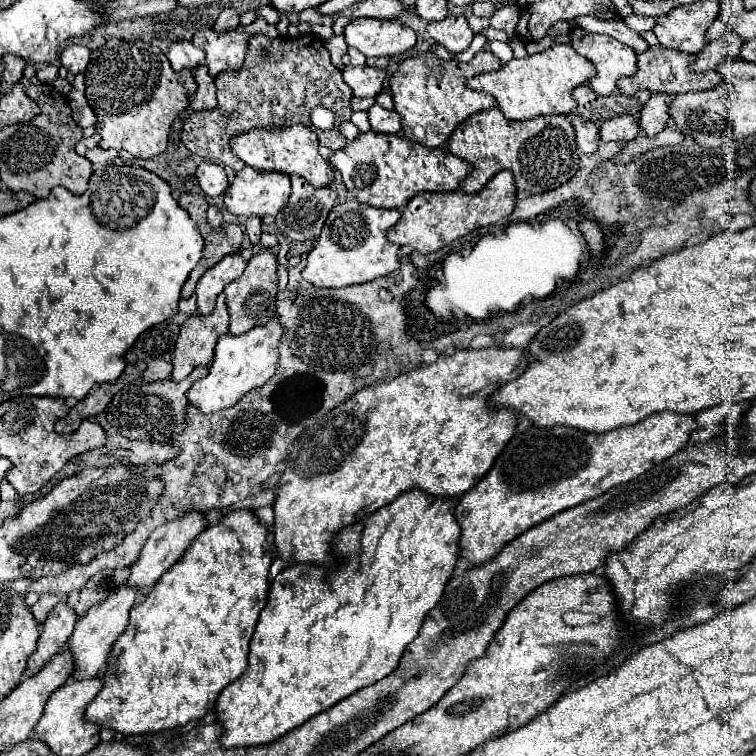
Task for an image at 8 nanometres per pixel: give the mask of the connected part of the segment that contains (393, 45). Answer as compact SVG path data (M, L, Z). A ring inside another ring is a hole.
M353 19L345 27L345 41L363 55L399 55L415 45L415 31L399 21Z

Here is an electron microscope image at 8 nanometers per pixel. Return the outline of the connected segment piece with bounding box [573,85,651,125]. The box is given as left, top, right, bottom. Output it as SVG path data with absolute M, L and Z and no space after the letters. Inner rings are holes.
M579 85L573 89L573 99L577 101L575 115L585 117L589 121L595 121L601 125L603 121L615 117L615 115L637 115L641 107L649 101L649 91L637 91L633 97L623 93L611 93L611 95L595 95L587 85Z

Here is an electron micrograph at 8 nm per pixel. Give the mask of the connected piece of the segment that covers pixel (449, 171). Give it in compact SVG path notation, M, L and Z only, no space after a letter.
M373 131L361 133L347 143L345 149L335 151L329 163L341 173L347 191L353 193L359 203L387 209L405 207L407 201L421 191L455 191L469 171L469 163L445 147L433 149L401 135L381 135Z

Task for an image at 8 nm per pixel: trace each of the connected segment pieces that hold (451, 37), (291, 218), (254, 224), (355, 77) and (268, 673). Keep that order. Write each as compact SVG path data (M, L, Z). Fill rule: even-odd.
M445 17L443 21L431 21L427 23L427 33L433 37L435 43L443 45L449 53L465 51L471 45L473 31L467 25L465 17Z
M291 175L293 191L287 207L277 215L275 225L279 233L295 243L315 241L321 227L337 201L337 191L327 187L313 187L299 175Z
M249 217L247 223L245 223L245 233L249 235L249 241L253 245L257 245L259 237L261 237L261 219L259 217Z
M345 65L343 79L353 89L355 97L377 97L383 89L385 71L383 69L373 69L369 65L365 65L365 67Z
M421 491L403 493L391 505L385 505L379 511L375 511L369 519L357 521L355 525L351 525L351 527L347 527L345 531L339 533L339 537L335 539L335 553L339 557L343 557L343 561L341 561L341 565L337 569L327 571L327 569L317 567L317 565L297 563L297 565L291 565L291 567L283 569L275 577L275 581L271 583L269 595L267 595L267 605L265 605L265 609L259 615L259 621L255 625L255 633L253 633L251 643L249 643L249 647L251 647L251 651L249 651L249 667L247 667L247 671L237 681L233 681L231 685L227 685L221 691L221 695L217 699L217 705L215 705L217 721L223 725L223 737L219 739L219 743L223 747L255 747L255 745L273 743L275 739L283 737L291 729L303 725L313 715L317 715L317 713L333 707L343 697L349 697L355 691L359 691L359 689L363 689L363 687L367 687L371 683L377 683L379 679L387 677L399 665L399 659L401 659L405 647L417 637L417 631L419 631L425 615L441 599L443 587L449 581L451 571L455 567L455 561L457 561L457 541L459 541L461 529L459 529L459 525L455 521L453 509L455 509L455 501L453 499L437 499L437 497L429 497L427 493L421 493Z

